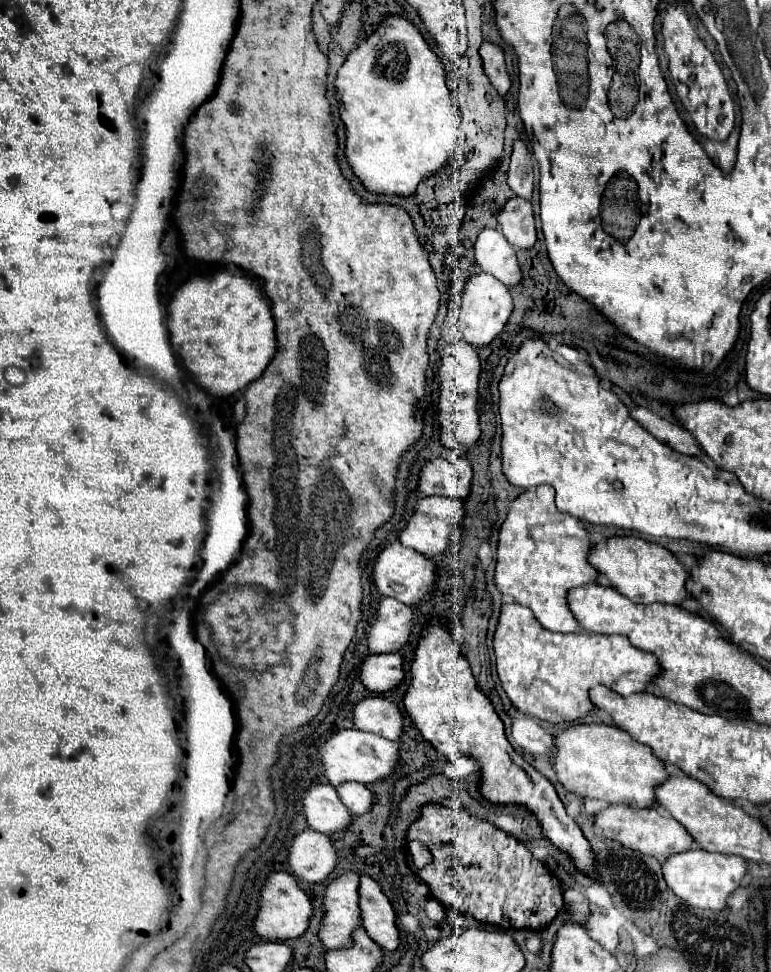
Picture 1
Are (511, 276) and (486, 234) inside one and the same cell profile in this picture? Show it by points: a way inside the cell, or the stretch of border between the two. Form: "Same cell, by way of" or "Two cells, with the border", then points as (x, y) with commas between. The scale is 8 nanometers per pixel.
Same cell, by way of (490, 258)

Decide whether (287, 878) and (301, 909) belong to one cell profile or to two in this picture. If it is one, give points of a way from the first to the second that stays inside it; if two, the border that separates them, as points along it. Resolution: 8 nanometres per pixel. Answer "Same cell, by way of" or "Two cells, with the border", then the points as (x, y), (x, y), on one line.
Same cell, by way of (294, 894)

